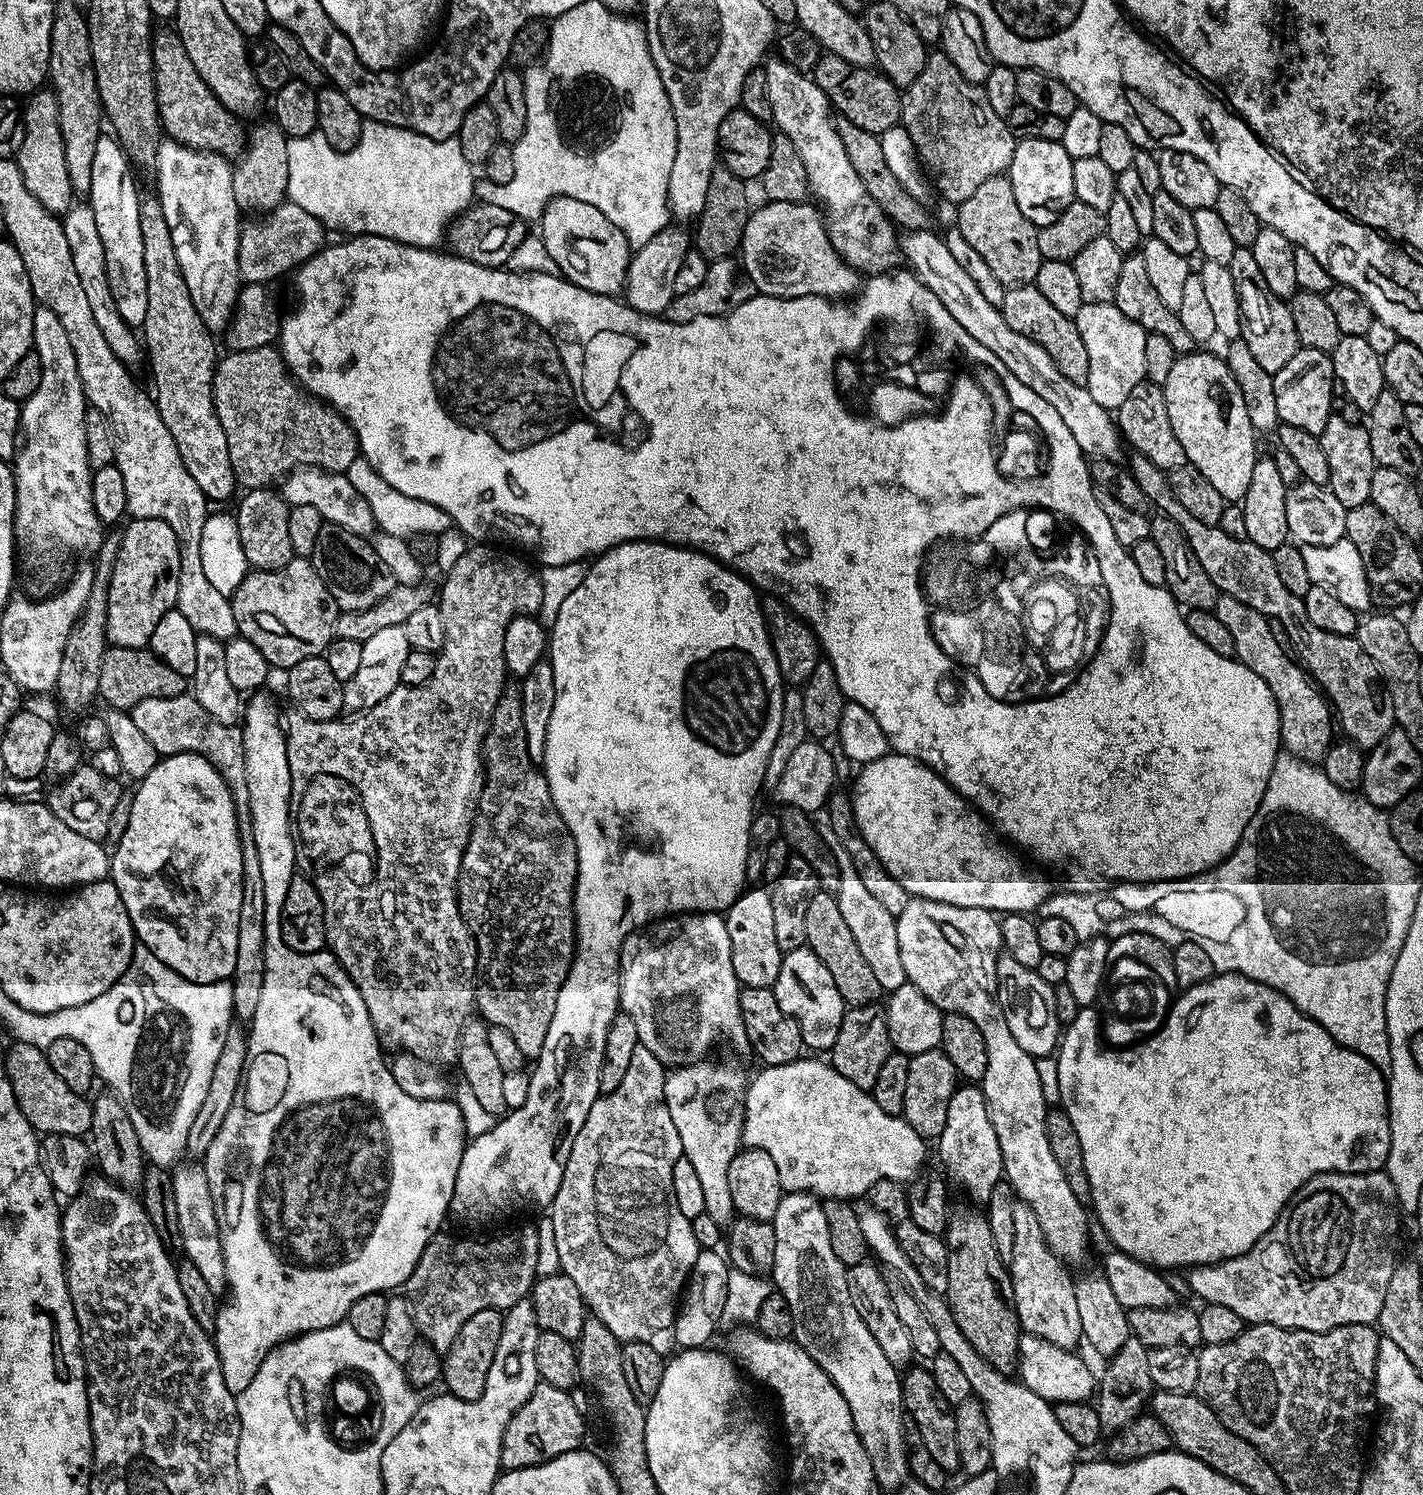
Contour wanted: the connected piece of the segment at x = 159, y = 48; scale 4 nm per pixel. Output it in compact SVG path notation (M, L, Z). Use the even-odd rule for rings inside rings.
M157 31L153 35L152 74L156 77L156 105L160 111L160 123L171 139L203 152L239 157L246 147L246 128L240 125L243 124L241 117L224 108L210 86L202 82L175 31Z

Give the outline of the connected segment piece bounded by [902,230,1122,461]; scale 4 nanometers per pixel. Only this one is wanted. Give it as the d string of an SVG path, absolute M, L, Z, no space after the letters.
M932 230L909 231L902 240L902 256L906 264L908 260L907 267L921 285L932 291L931 299L940 300L939 307L950 310L954 322L958 322L958 326L962 326L962 330L966 330L966 334L970 334L974 342L982 342L985 353L998 358L998 362L1006 366L1006 370L1010 370L1010 374L1018 378L1022 386L1030 386L1034 394L1046 398L1046 402L1050 402L1050 406L1058 410L1062 422L1066 422L1070 434L1074 434L1074 442L1078 442L1085 457L1115 461L1121 459L1122 437L1113 413L1094 402L1094 394L1090 394L1088 387L1078 382L1070 382L1070 378L1066 378L1066 374L1062 374L1062 370L1054 366L1050 354L1046 354L1046 350L1042 350L1038 342L1018 334L1018 330L1010 330L1004 313L999 308L990 306L986 298L982 298L978 282L974 282L974 278L970 278L970 274L962 270L958 258L950 254L943 235L935 236Z

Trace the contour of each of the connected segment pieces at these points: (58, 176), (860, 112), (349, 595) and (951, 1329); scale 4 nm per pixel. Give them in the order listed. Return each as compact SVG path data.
M37 90L27 100L23 105L22 146L16 151L14 159L18 170L22 170L26 190L30 190L30 194L34 194L34 198L38 198L38 202L42 202L46 210L63 214L72 207L74 193L70 186L70 174L66 174L66 146L62 142L56 93L51 90Z
M831 54L821 55L814 71L816 85L824 91L829 105L843 119L854 122L867 132L885 134L902 120L902 92L886 78L884 73L872 68L859 68Z
M324 523L318 530L318 542L314 546L311 557L318 578L326 586L326 590L334 598L340 612L366 610L374 606L397 583L390 570L375 553L373 545L365 537L354 534L337 524Z
M868 1206L860 1212L860 1222L869 1253L873 1257L877 1256L875 1259L885 1269L893 1268L905 1280L901 1281L911 1289L916 1301L924 1307L924 1316L930 1318L930 1326L934 1326L934 1334L938 1334L941 1353L958 1362L958 1367L963 1370L970 1382L972 1396L982 1402L986 1410L986 1422L990 1422L992 1468L997 1473L1003 1474L1008 1471L1014 1472L1018 1468L1031 1469L1032 1464L1037 1461L1051 1464L1073 1463L1077 1459L1075 1456L1078 1455L1078 1449L1074 1438L1070 1438L1070 1434L1066 1434L1066 1430L1062 1430L1062 1425L1058 1423L1055 1407L1048 1401L1038 1398L1038 1394L1034 1394L1034 1390L1021 1384L1019 1379L990 1366L990 1362L986 1362L986 1358L982 1358L982 1354L978 1354L978 1350L970 1346L966 1334L962 1334L962 1330L958 1330L958 1322L954 1322L954 1314L948 1308L947 1299L924 1287L918 1270L910 1262L910 1258L906 1258L893 1225L886 1217Z

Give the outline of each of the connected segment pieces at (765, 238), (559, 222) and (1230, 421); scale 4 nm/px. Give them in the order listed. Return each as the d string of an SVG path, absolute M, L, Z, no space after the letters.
M768 200L757 212L749 211L738 252L744 255L744 275L761 296L848 298L862 284L861 273L834 250L821 209L812 202Z
M556 196L541 214L538 227L538 238L546 246L546 254L554 258L556 272L564 279L582 290L603 296L623 293L634 249L628 243L626 234L618 230L618 226L614 226L596 206L578 202L576 198Z
M1200 351L1177 355L1174 367L1170 370L1170 378L1166 378L1162 386L1166 398L1166 414L1170 414L1170 426L1174 426L1174 434L1178 434L1182 450L1186 450L1188 463L1202 470L1202 475L1210 481L1214 490L1218 490L1218 494L1224 496L1225 501L1240 502L1250 486L1250 474L1254 474L1258 459L1258 433L1250 426L1250 414L1246 414L1242 390L1238 390L1238 382L1234 382L1234 374L1230 374L1227 359L1220 357L1219 360L1212 352Z

